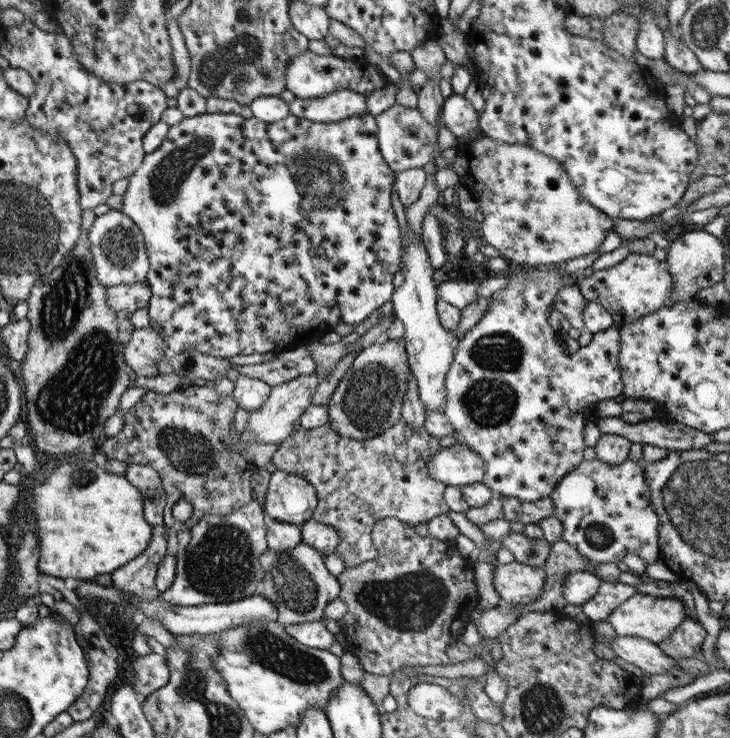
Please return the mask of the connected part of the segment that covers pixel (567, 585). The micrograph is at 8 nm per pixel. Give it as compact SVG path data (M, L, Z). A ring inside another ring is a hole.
M576 570L563 579L562 597L569 604L580 606L592 598L600 583L593 573Z

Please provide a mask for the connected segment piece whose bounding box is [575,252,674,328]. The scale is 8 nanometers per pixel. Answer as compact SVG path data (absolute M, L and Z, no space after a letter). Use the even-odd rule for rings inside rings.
M629 253L623 260L606 269L592 271L586 277L579 276L575 286L580 290L581 297L585 301L597 302L611 316L616 328L629 324L641 316L656 312L663 307L665 300L669 299L674 280L666 269L664 261L655 259L651 254Z

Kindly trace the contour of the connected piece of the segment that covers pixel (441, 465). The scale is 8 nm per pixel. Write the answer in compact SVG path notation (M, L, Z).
M459 443L449 448L440 448L437 453L430 456L426 467L428 475L445 486L461 487L473 484L481 481L484 475L482 458Z

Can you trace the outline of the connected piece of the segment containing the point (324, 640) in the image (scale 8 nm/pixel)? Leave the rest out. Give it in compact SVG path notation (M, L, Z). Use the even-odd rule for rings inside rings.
M313 620L311 622L299 622L288 624L283 627L284 631L297 643L307 646L307 648L328 651L334 642L334 634L331 634L325 626L325 622Z

